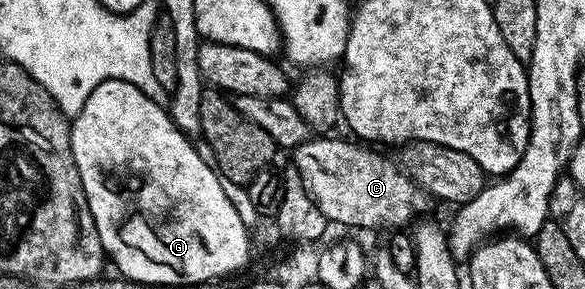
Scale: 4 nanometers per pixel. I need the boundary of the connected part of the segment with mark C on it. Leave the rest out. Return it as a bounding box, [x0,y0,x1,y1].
[292,135,427,229]

